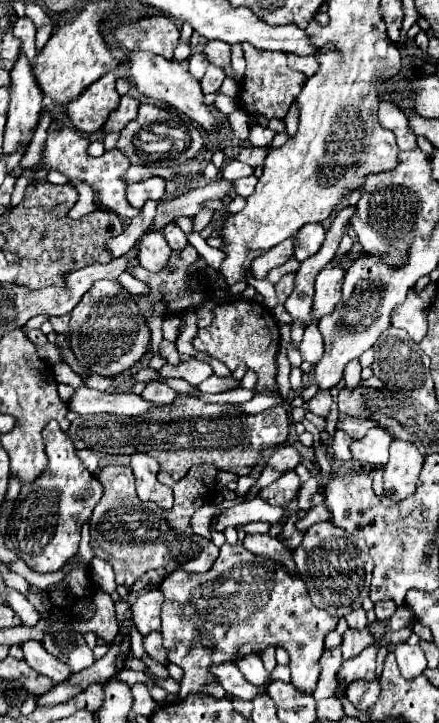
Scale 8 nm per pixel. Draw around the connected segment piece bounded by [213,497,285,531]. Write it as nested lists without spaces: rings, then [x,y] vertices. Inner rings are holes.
[[[255,497],[251,501],[235,503],[231,509],[217,515],[213,521],[213,529],[215,531],[225,531],[227,527],[239,529],[253,521],[267,521],[273,525],[273,523],[281,521],[283,511],[285,511],[283,507],[273,507],[273,505],[265,503],[261,497]]]

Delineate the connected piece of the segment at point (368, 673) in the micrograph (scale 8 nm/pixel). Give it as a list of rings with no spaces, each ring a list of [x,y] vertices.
[[[377,645],[367,647],[365,651],[361,651],[357,657],[345,661],[341,665],[341,669],[337,671],[337,689],[335,689],[335,697],[345,695],[349,683],[353,681],[371,681],[375,679],[375,657],[377,657]]]

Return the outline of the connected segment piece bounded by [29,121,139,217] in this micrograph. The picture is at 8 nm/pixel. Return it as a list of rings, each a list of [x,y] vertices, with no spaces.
[[[53,121],[49,127],[49,135],[47,135],[47,147],[45,147],[45,153],[41,159],[41,163],[45,167],[41,171],[29,171],[29,177],[31,179],[45,179],[47,173],[51,169],[55,169],[55,171],[63,173],[65,177],[77,177],[77,179],[89,183],[99,193],[101,207],[117,213],[119,217],[139,215],[139,209],[135,209],[127,203],[127,199],[125,199],[127,185],[125,185],[125,181],[121,181],[121,175],[129,169],[129,159],[117,149],[113,149],[111,153],[103,153],[101,157],[89,157],[85,151],[87,145],[89,145],[89,141],[85,137],[81,137],[81,133],[77,129],[69,129],[67,125]]]

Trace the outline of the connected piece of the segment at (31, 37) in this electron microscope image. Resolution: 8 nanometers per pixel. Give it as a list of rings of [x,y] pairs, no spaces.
[[[21,17],[15,21],[15,27],[13,27],[13,35],[17,39],[21,39],[21,53],[29,59],[29,63],[33,63],[35,55],[37,55],[37,49],[35,49],[35,25],[31,19],[27,17]]]

